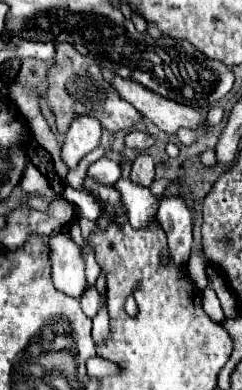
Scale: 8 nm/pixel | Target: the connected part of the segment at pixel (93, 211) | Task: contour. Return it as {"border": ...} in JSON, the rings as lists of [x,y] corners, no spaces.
{"border":[[[67,187],[67,193],[63,193],[61,197],[67,199],[69,203],[75,203],[75,205],[81,209],[83,217],[87,217],[87,219],[91,219],[91,221],[95,221],[95,219],[99,217],[99,213],[101,213],[95,197],[89,195],[87,191],[77,191],[77,189],[73,189],[73,187]]]}

